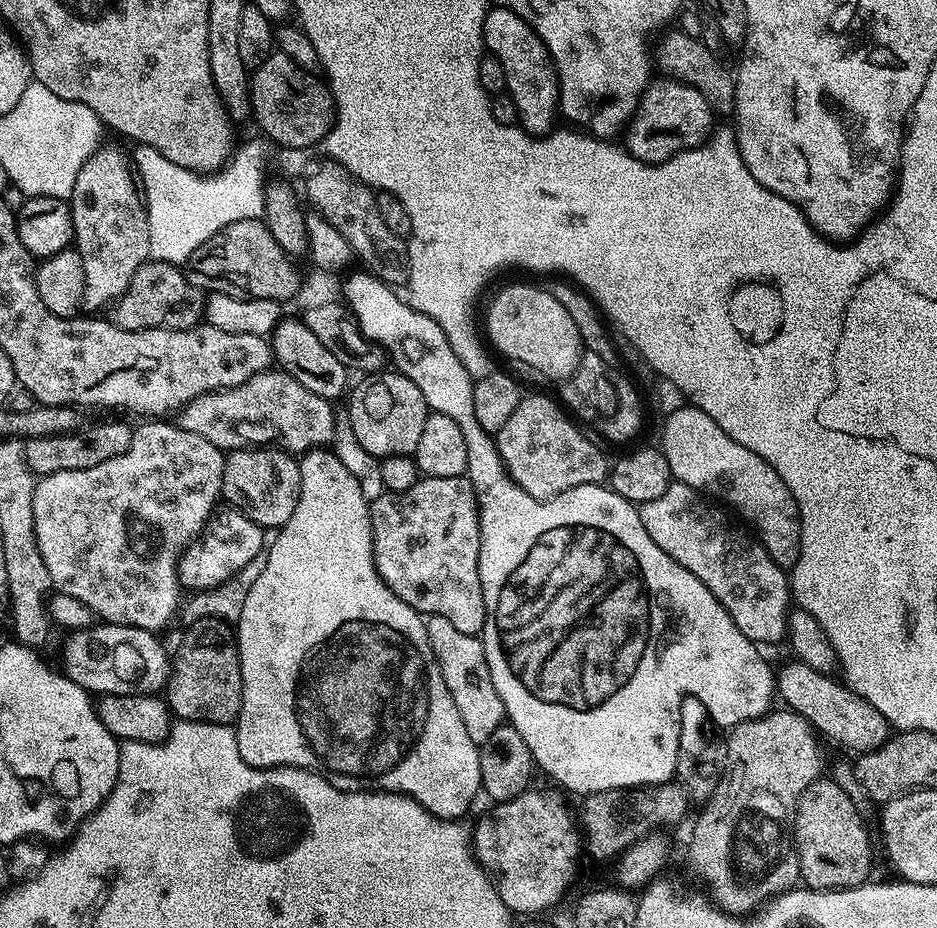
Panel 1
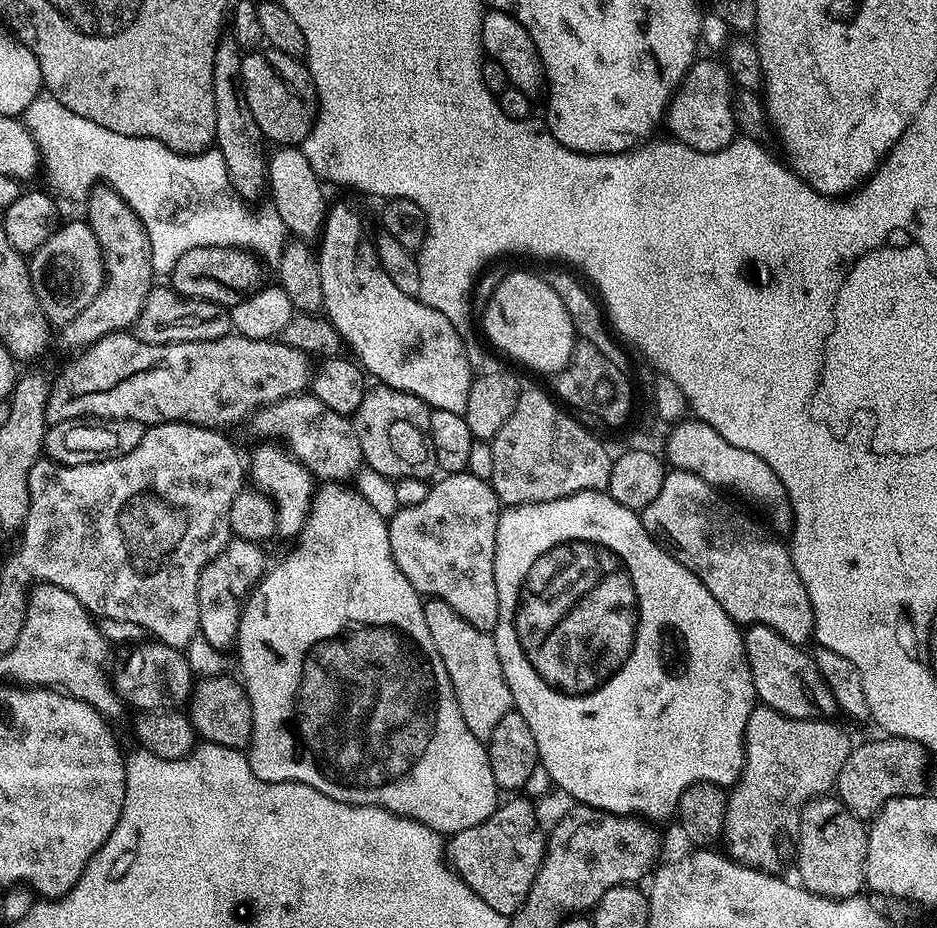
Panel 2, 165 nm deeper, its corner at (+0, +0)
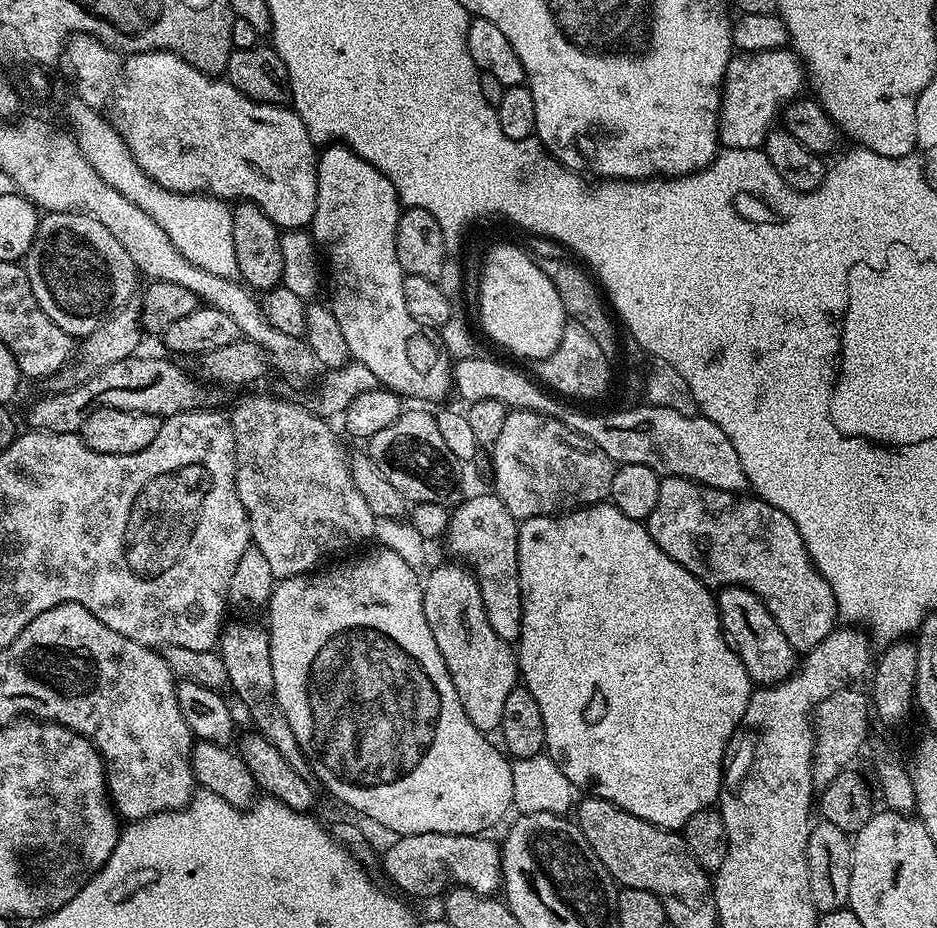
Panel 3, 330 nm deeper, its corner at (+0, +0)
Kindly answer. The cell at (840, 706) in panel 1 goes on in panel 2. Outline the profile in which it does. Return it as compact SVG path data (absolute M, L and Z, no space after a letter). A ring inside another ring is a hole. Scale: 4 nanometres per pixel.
M750 624L743 629L744 649L750 666L750 674L754 682L757 701L761 705L778 710L783 716L793 716L799 720L814 720L821 714L832 714L837 711L836 700L832 692L826 686L822 674L818 674L818 666L812 660L811 655L801 645L786 642L782 634L770 630L765 624Z

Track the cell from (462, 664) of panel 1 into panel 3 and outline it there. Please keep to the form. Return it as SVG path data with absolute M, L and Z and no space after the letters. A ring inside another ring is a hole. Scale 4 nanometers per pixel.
M460 562L448 563L452 564L440 564L428 577L423 577L422 610L426 610L430 634L434 634L434 642L438 642L442 662L446 662L466 718L470 718L479 732L492 734L502 722L506 697L518 686L518 656L509 641L494 634L471 568Z

